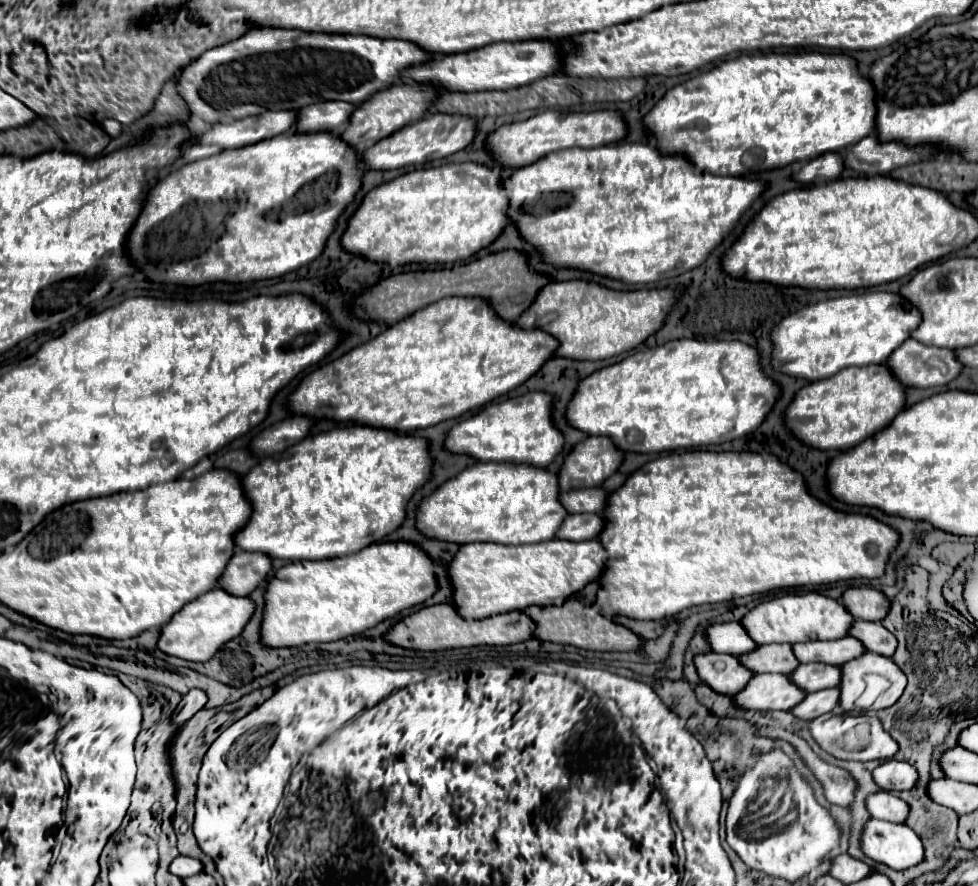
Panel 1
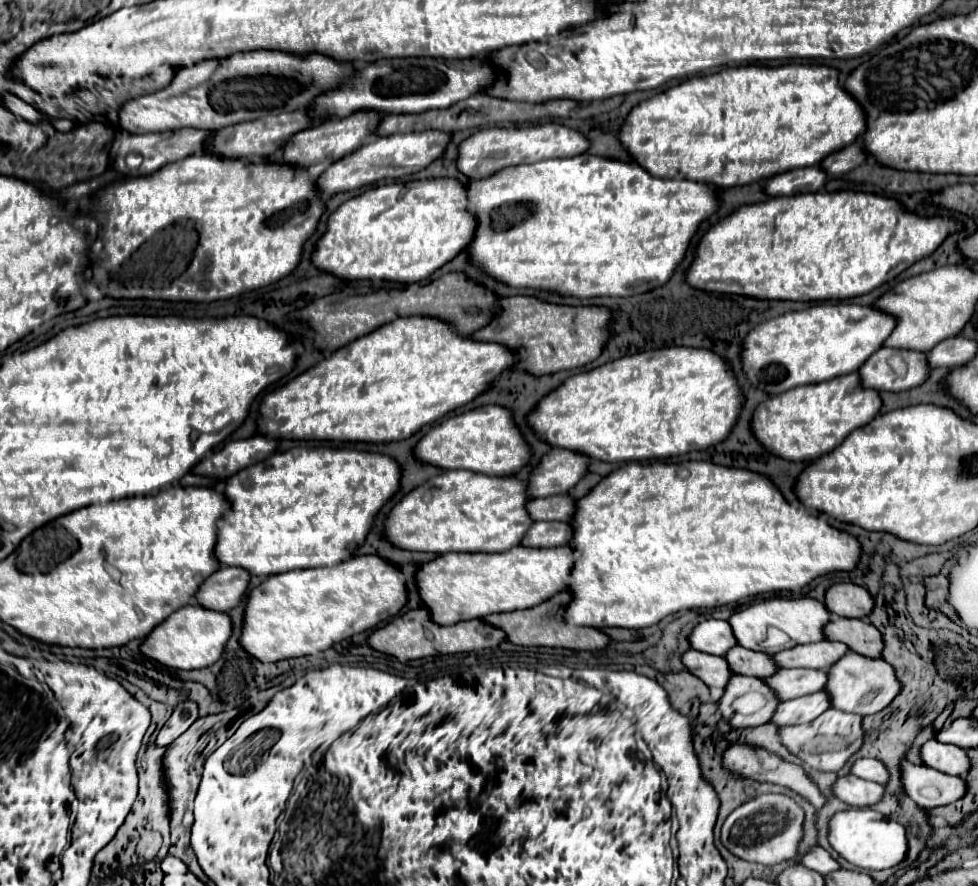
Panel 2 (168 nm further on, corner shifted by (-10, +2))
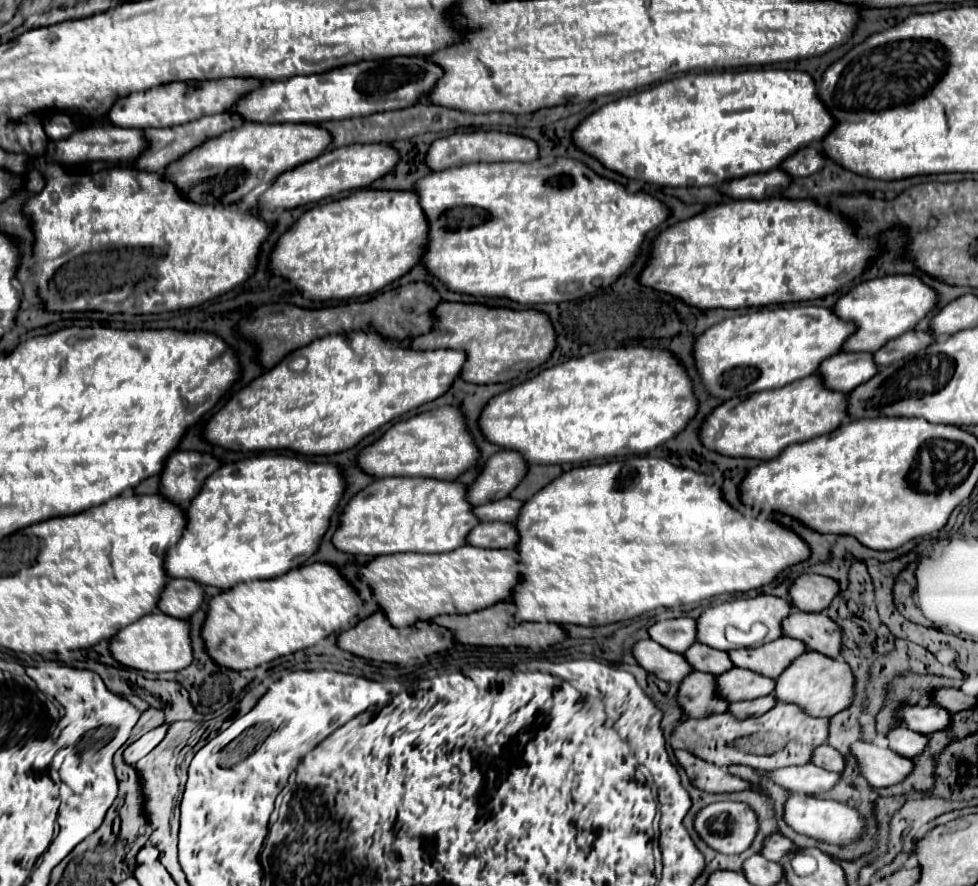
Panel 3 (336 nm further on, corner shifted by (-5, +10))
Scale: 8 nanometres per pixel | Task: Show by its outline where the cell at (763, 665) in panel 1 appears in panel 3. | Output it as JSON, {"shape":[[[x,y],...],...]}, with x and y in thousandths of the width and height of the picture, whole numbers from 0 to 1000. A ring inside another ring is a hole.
{"shape":[[[711,727],[700,736],[700,743],[704,743],[704,747],[709,747],[709,752],[713,752],[715,758],[727,758],[727,761],[739,761],[743,756],[747,756],[747,743],[743,743],[743,736],[739,734],[731,734],[725,729],[717,729]]]}

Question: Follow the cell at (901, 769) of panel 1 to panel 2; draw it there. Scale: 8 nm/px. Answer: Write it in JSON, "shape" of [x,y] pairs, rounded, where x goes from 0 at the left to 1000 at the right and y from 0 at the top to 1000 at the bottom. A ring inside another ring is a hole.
{"shape":[[[890,856],[873,858],[871,865],[869,865],[869,874],[877,876],[877,878],[883,878],[883,880],[898,883],[898,885],[904,885],[908,880],[908,871],[906,871],[904,862],[896,860],[896,858],[890,858]]]}

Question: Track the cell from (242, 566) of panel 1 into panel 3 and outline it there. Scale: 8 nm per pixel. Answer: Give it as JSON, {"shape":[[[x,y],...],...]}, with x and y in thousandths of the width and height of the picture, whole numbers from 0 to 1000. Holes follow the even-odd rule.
{"shape":[[[173,655],[169,666],[165,668],[163,688],[179,695],[179,698],[193,698],[197,691],[206,686],[210,677],[210,666],[203,657],[191,655]]]}

